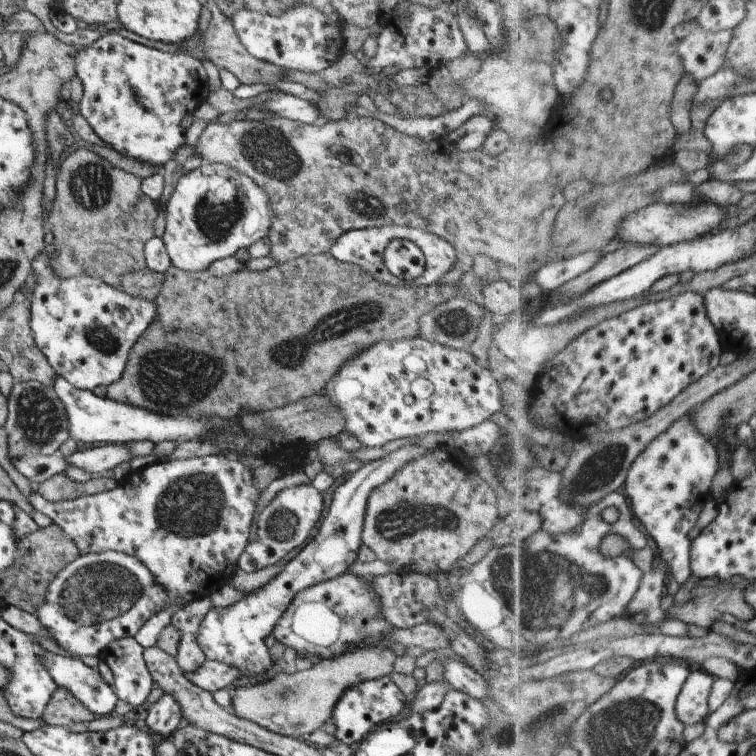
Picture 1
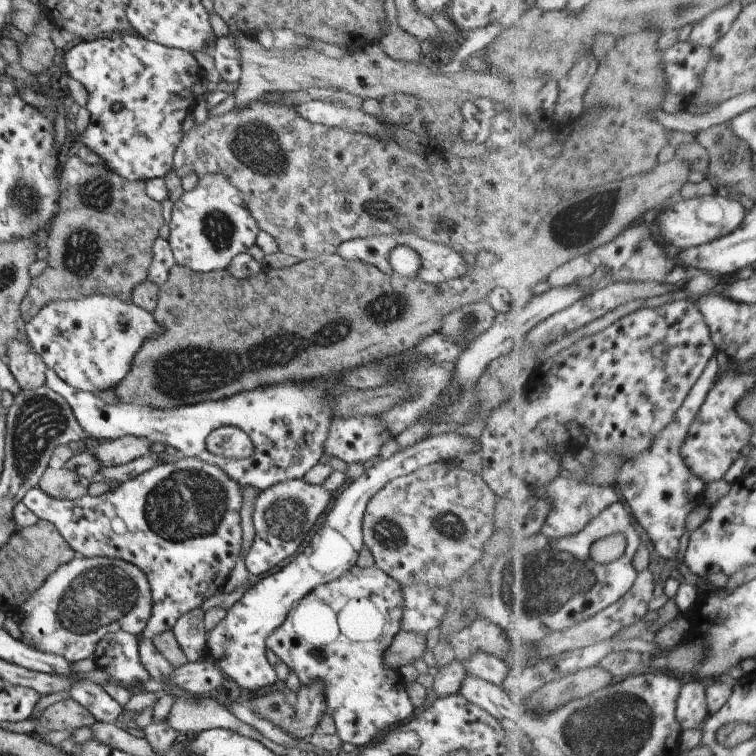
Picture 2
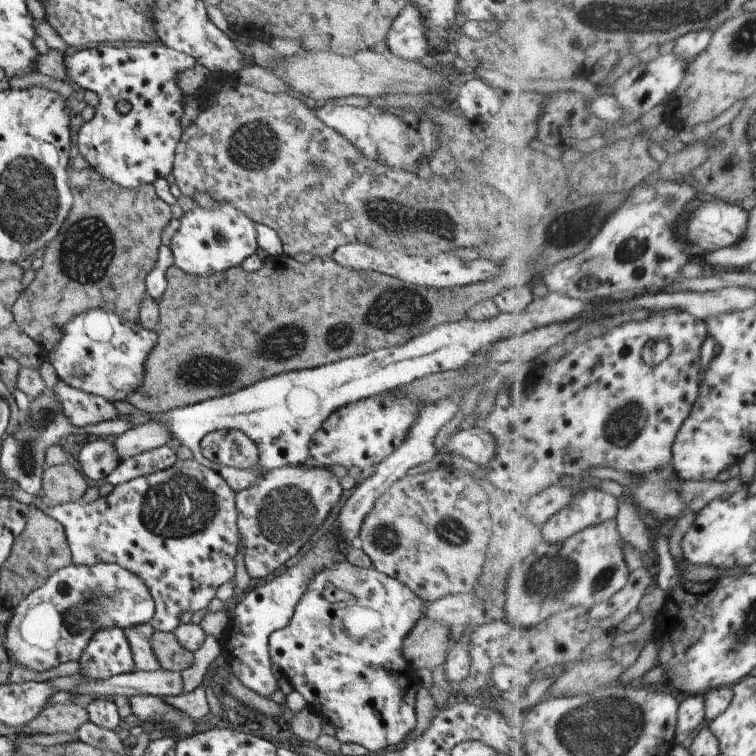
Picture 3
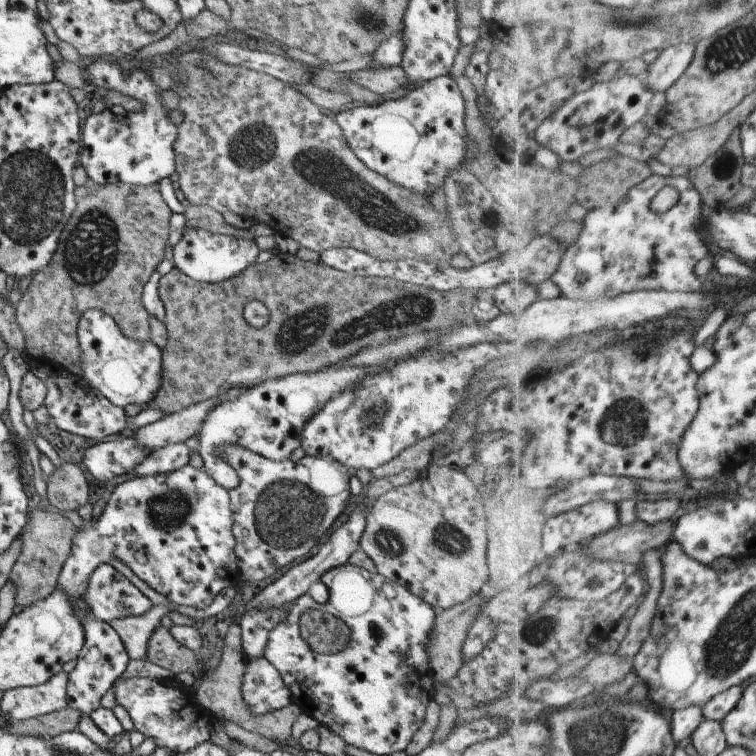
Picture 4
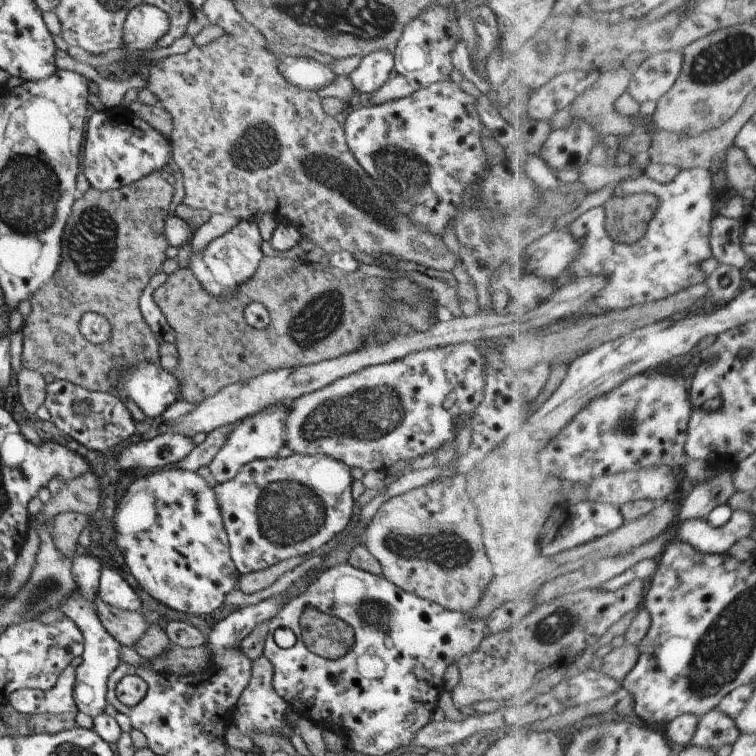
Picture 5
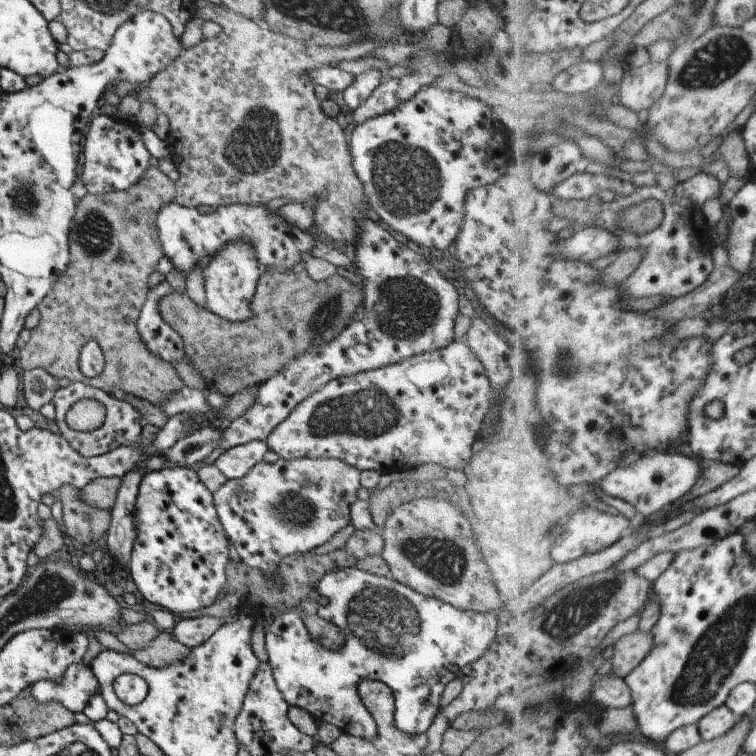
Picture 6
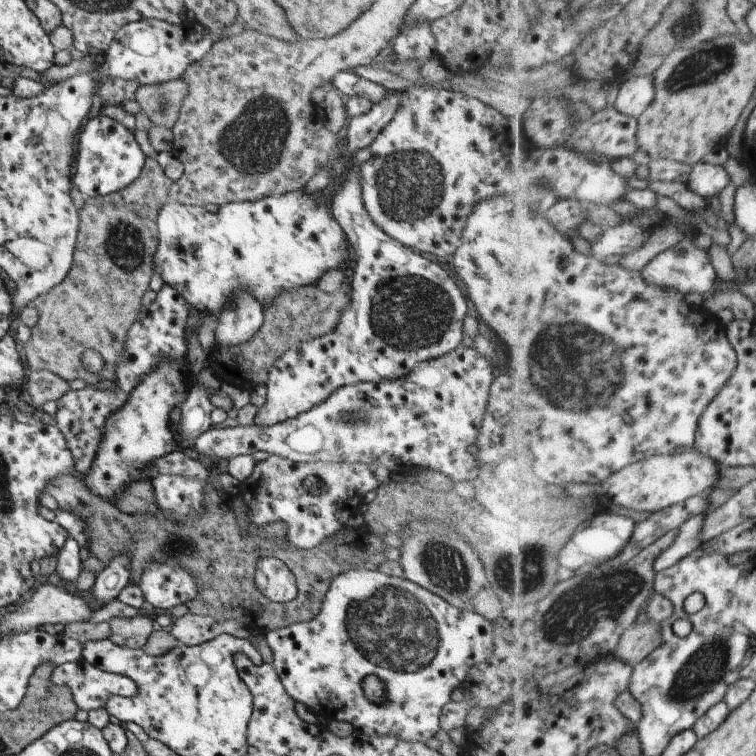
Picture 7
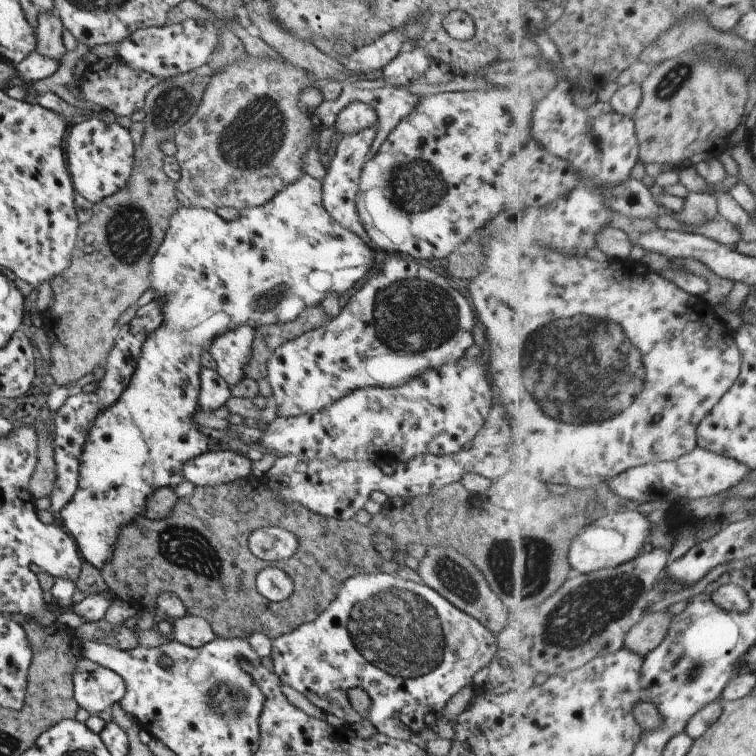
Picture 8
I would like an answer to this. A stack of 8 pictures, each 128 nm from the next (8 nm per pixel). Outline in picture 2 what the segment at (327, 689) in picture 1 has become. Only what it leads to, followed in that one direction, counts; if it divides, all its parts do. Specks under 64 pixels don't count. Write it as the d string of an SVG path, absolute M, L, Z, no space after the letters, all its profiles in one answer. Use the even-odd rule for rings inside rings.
M399 631L387 646L383 658L389 668L412 665L415 660L421 660L426 648L426 636L415 632ZM311 682L307 688L299 685L297 692L289 692L286 687L281 692L267 692L262 696L248 700L247 704L251 710L257 712L257 716L269 720L285 734L291 734L296 740L304 743L318 731L317 722L325 713L325 696L321 690L321 682Z

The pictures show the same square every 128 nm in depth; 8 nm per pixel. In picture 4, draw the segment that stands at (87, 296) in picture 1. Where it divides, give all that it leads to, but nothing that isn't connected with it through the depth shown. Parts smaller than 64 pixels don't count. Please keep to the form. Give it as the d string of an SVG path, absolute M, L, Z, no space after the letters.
M99 309L80 314L76 324L81 376L77 379L84 387L94 388L111 404L122 408L137 404L145 409L161 386L161 353L151 341L137 342L125 338L116 322Z

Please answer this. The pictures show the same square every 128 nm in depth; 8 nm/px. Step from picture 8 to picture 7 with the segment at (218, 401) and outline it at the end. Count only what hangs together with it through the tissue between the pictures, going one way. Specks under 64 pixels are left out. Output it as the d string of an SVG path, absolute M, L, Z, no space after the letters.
M203 368L196 379L196 385L188 390L185 401L180 405L181 418L172 428L179 448L186 451L190 450L195 438L211 428L210 411L213 406L208 400L208 390L220 389L221 386L209 368Z

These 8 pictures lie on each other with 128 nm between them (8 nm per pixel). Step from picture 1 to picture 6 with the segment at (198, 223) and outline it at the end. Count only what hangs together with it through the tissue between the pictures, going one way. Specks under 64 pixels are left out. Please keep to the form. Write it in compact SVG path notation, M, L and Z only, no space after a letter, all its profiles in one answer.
M240 237L226 243L202 268L206 308L227 321L243 321L251 317L250 303L261 274L252 244Z

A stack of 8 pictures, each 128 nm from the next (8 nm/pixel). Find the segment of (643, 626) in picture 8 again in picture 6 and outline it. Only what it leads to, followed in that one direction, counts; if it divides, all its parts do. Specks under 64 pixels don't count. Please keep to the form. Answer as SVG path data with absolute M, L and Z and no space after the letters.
M635 631L621 637L616 643L614 654L611 658L611 674L615 677L626 679L641 662L650 654L653 646L651 633Z

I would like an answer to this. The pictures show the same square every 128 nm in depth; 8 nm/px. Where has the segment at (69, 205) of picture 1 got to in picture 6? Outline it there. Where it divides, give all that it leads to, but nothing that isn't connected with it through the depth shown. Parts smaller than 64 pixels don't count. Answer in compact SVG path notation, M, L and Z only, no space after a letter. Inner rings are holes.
M154 163L143 172L138 182L126 190L100 195L87 193L76 202L72 226L68 231L68 266L37 304L39 324L29 330L27 343L19 349L19 368L28 371L38 367L55 379L65 378L71 383L88 385L107 395L111 389L119 389L156 406L163 395L183 385L169 363L145 348L136 330L136 321L148 290L149 275L156 270L159 259L164 256L156 228L156 215L164 205L174 202L174 195L174 184ZM91 339L99 345L105 363L98 376L85 378L78 370L78 352Z

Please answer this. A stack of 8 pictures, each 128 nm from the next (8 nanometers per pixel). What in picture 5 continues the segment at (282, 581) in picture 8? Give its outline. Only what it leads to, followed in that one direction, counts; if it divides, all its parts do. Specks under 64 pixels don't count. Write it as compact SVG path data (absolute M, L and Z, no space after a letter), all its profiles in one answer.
M293 453L286 458L247 462L233 478L216 484L213 494L221 511L230 557L239 574L264 570L281 560L303 556L321 548L335 534L339 534L351 518L354 500L349 491L353 480L349 467L333 457Z

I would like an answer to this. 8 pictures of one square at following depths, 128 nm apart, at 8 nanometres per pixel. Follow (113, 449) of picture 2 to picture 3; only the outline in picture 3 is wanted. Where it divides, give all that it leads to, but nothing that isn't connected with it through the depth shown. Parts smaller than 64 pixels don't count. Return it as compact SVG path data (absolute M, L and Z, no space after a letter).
M143 422L114 439L113 448L117 450L117 456L122 461L165 444L171 439L171 434L161 422Z

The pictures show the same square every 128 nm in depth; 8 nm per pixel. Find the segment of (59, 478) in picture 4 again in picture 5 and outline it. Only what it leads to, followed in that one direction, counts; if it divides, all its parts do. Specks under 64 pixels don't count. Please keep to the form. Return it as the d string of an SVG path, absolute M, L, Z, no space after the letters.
M85 472L69 482L61 482L57 494L50 496L41 510L42 524L49 528L59 513L73 512L91 515L101 503L101 484L95 474Z

